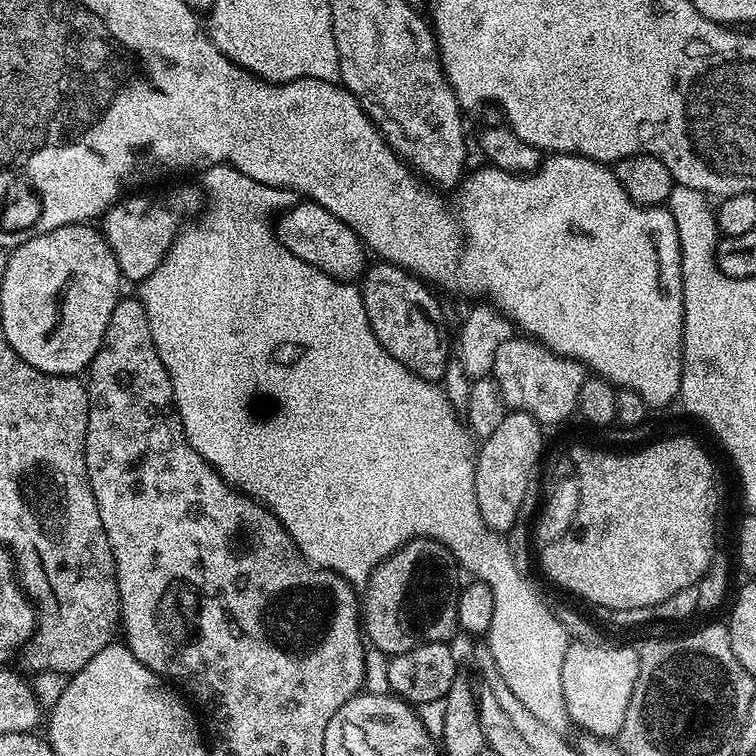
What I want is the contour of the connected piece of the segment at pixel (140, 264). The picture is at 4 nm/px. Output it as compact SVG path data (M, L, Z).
M199 187L196 188L176 188L165 196L128 194L117 200L104 213L102 231L110 250L114 250L114 258L125 281L139 282L154 274L154 270L158 270L165 254L172 248L172 243L180 235L186 222L197 215L195 212L200 208L202 192Z

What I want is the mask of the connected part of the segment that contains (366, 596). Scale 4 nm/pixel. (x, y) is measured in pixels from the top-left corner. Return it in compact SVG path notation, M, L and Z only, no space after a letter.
M419 536L414 540L414 554L408 566L379 564L372 571L372 577L362 592L362 628L366 633L367 643L375 651L391 658L406 650L414 650L420 644L451 641L451 636L458 632L456 611L460 601L460 588L458 583L456 584L457 568L458 565L452 559L452 553L448 548L433 540L431 536Z

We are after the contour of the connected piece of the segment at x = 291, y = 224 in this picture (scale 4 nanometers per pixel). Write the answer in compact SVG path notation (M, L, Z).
M301 202L291 205L287 210L279 213L274 227L276 236L282 242L282 246L286 246L295 256L302 258L302 262L310 262L310 266L317 267L318 270L324 271L340 281L356 282L363 277L366 267L366 259L364 260L366 245L364 241L360 239L360 235L347 222L340 220L334 214L330 214L330 210L326 210L321 204Z

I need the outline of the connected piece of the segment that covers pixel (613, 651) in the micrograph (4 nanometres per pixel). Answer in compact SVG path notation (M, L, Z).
M569 643L562 662L562 694L566 698L569 721L594 736L619 737L626 718L626 706L638 678L640 654L633 648L607 648L607 643Z

